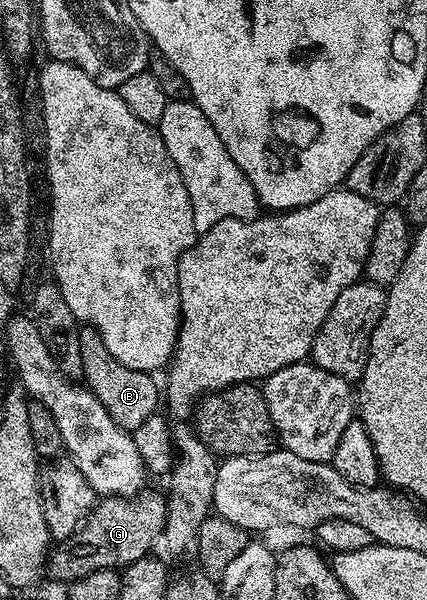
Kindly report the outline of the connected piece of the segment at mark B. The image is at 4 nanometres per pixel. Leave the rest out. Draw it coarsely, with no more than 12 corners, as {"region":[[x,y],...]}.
{"region":[[80,327],[83,382],[123,431],[157,414],[162,387]]}

